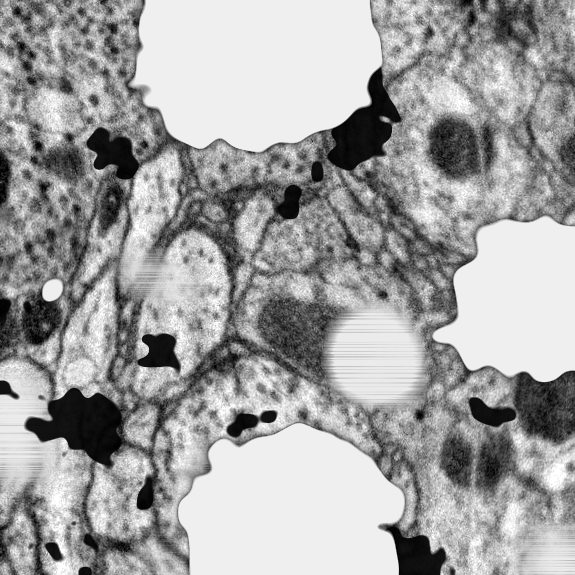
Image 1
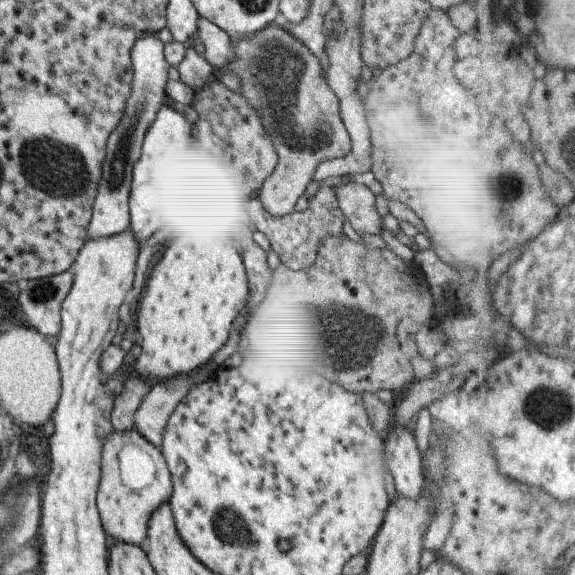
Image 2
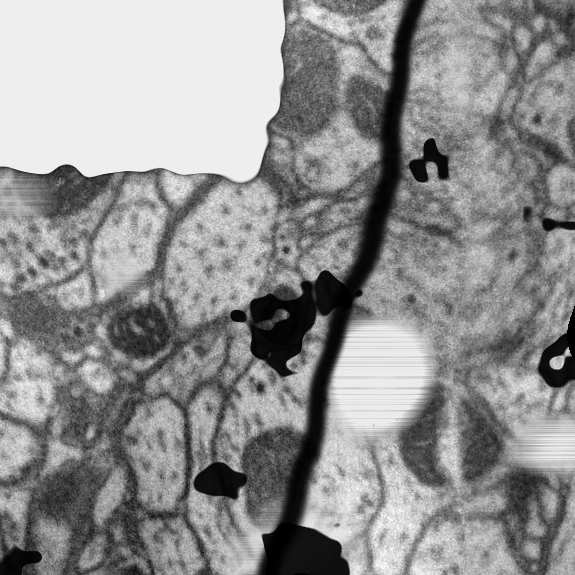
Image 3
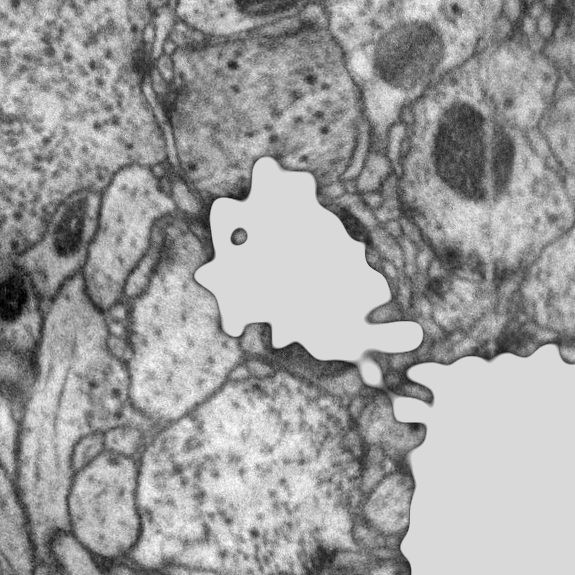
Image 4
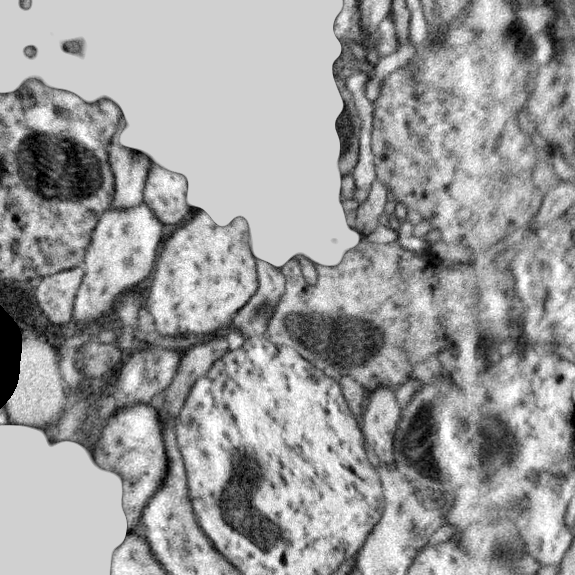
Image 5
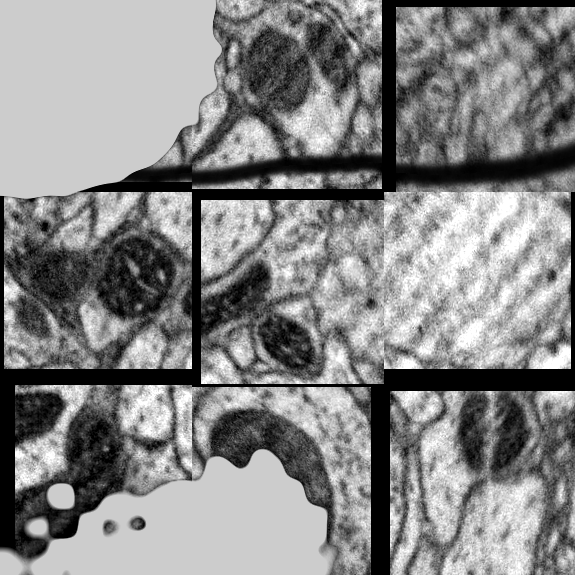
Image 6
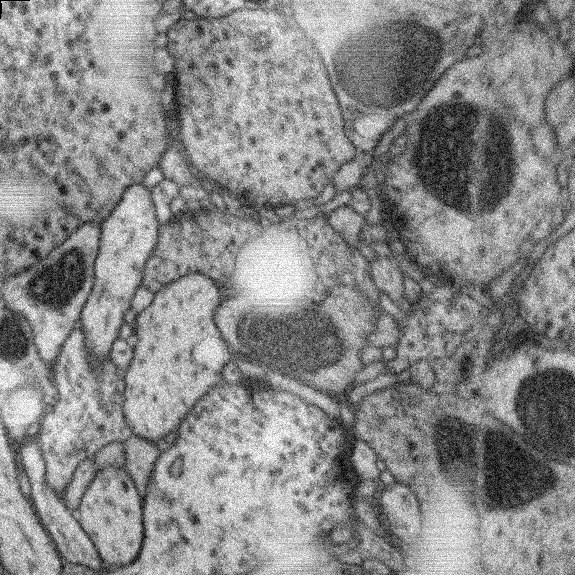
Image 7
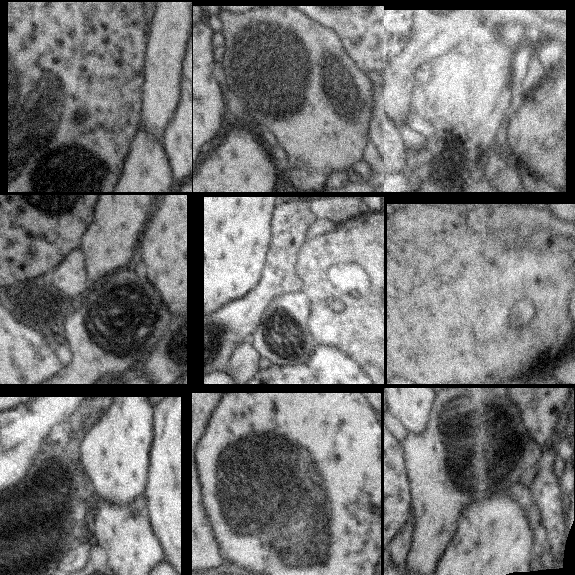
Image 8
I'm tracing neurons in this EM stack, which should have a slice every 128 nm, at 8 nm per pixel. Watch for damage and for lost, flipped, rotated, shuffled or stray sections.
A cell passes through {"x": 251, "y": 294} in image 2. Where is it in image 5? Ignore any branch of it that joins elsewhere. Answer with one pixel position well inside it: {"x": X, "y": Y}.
{"x": 250, "y": 320}

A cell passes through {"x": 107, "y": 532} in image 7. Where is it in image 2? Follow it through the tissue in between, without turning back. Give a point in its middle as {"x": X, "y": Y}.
{"x": 134, "y": 482}

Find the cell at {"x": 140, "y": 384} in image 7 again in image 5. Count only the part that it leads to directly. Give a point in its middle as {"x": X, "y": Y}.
{"x": 206, "y": 275}

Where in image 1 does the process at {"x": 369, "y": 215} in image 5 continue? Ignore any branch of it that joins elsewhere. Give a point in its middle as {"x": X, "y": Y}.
{"x": 365, "y": 231}

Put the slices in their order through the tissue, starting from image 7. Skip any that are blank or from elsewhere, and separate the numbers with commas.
7, 4, 1, 2, 5, 3, 8, 6

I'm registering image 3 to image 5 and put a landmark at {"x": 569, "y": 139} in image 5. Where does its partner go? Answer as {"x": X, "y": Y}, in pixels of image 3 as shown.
{"x": 562, "y": 139}

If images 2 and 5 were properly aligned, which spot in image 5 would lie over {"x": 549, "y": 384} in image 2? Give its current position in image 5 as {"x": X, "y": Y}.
{"x": 544, "y": 379}

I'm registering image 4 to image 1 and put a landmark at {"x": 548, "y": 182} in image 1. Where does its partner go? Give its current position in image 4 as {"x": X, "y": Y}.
{"x": 554, "y": 185}

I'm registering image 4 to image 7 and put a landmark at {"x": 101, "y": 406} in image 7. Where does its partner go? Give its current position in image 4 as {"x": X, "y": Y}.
{"x": 92, "y": 399}

